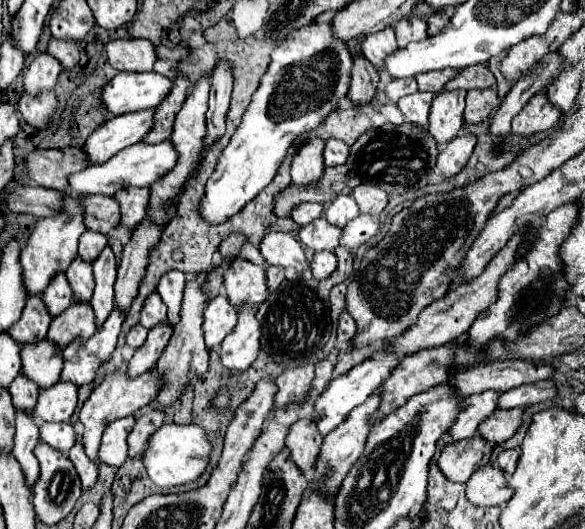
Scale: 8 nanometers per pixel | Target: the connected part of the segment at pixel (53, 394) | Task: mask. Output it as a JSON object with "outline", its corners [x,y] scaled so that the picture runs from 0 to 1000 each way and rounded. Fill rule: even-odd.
{"outline":[[[97,722],[67,737],[56,790],[67,798],[118,798],[132,767],[132,730],[121,722]]]}

